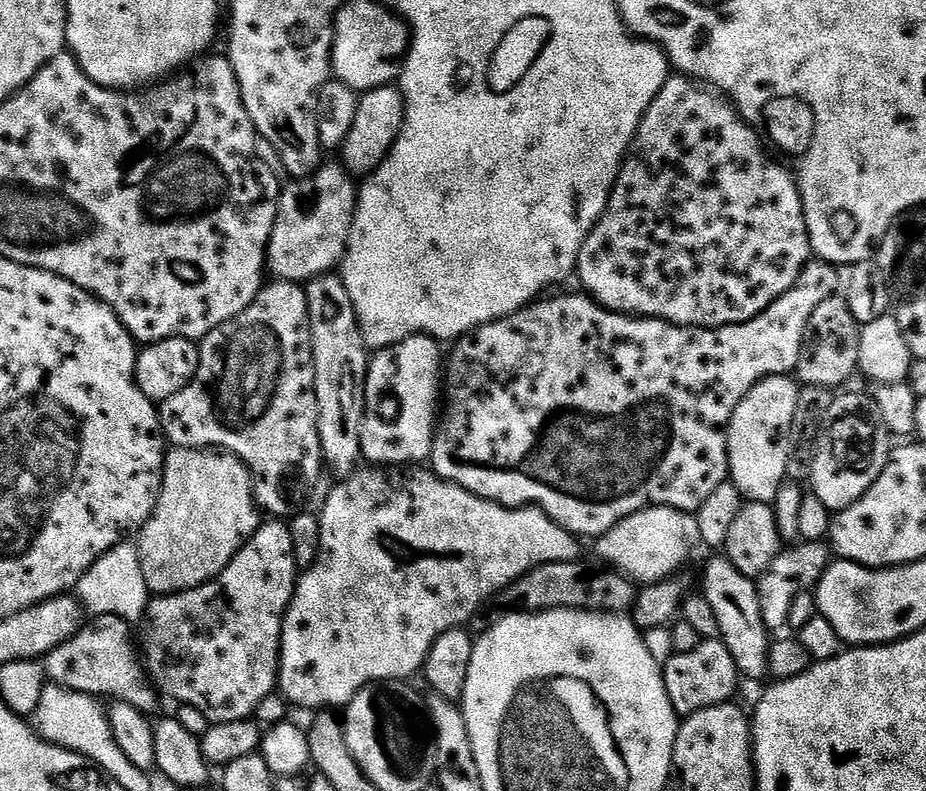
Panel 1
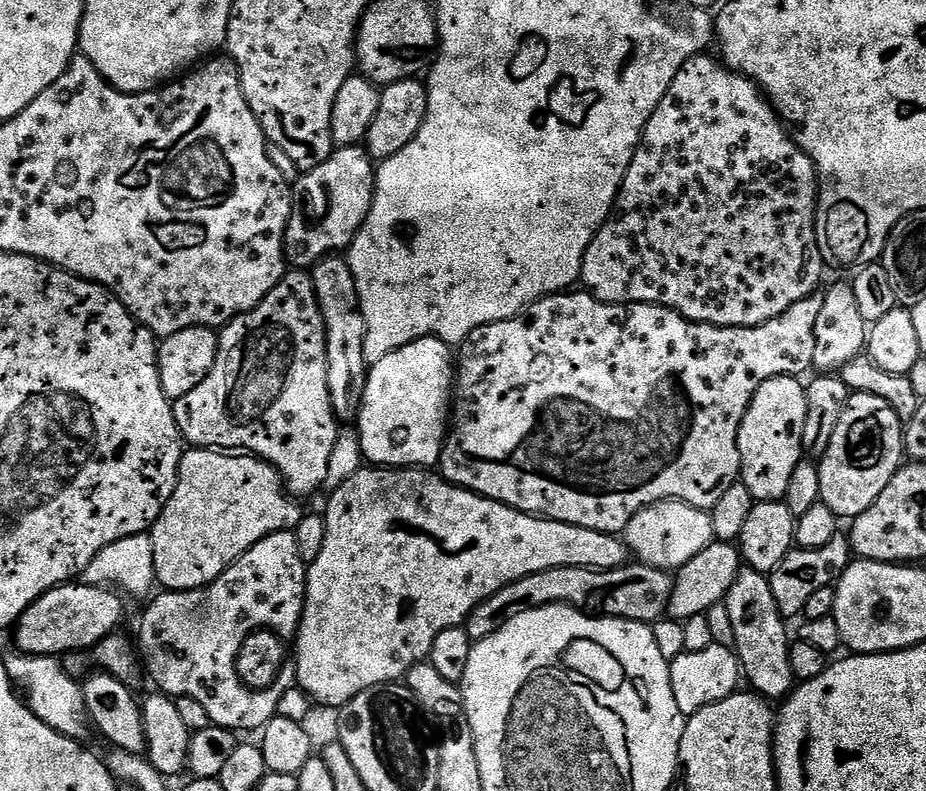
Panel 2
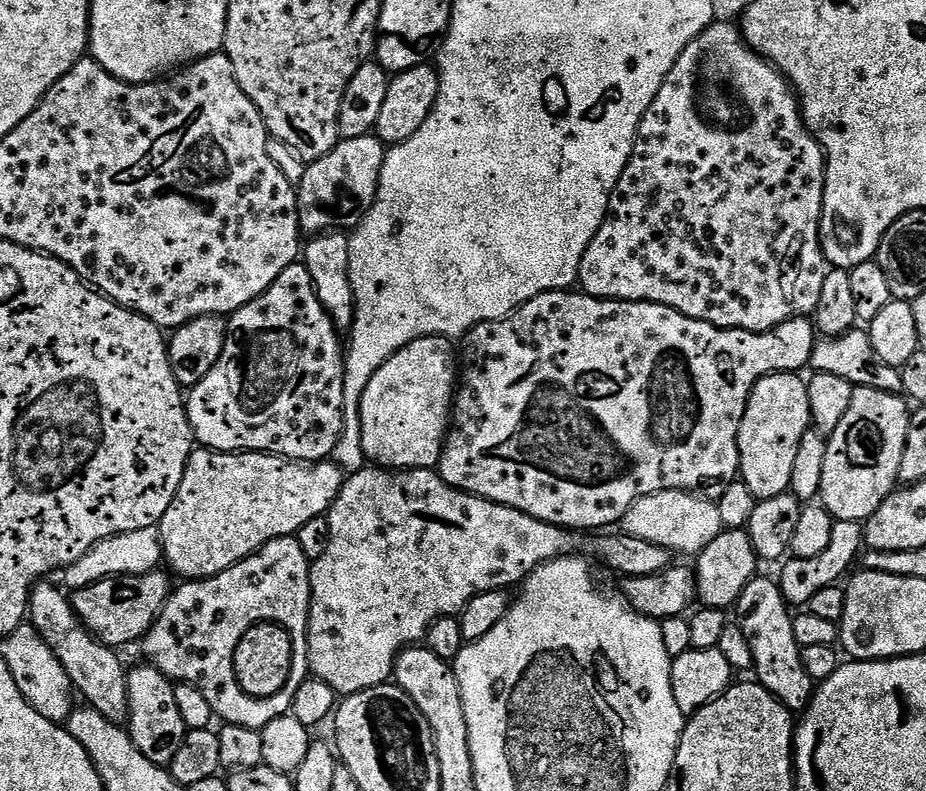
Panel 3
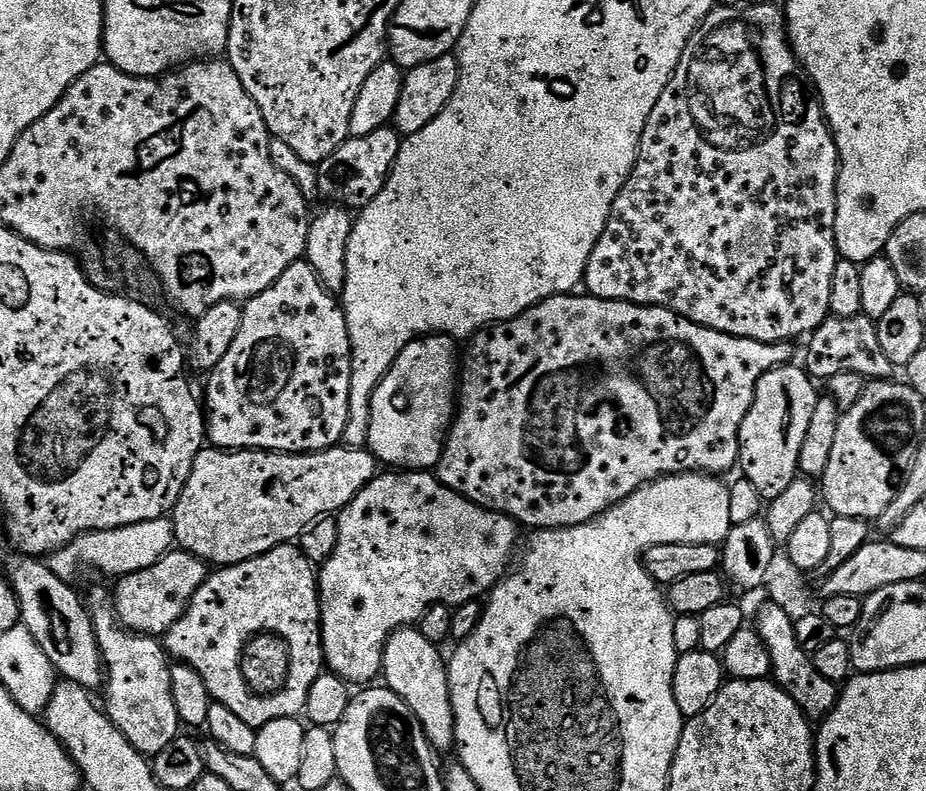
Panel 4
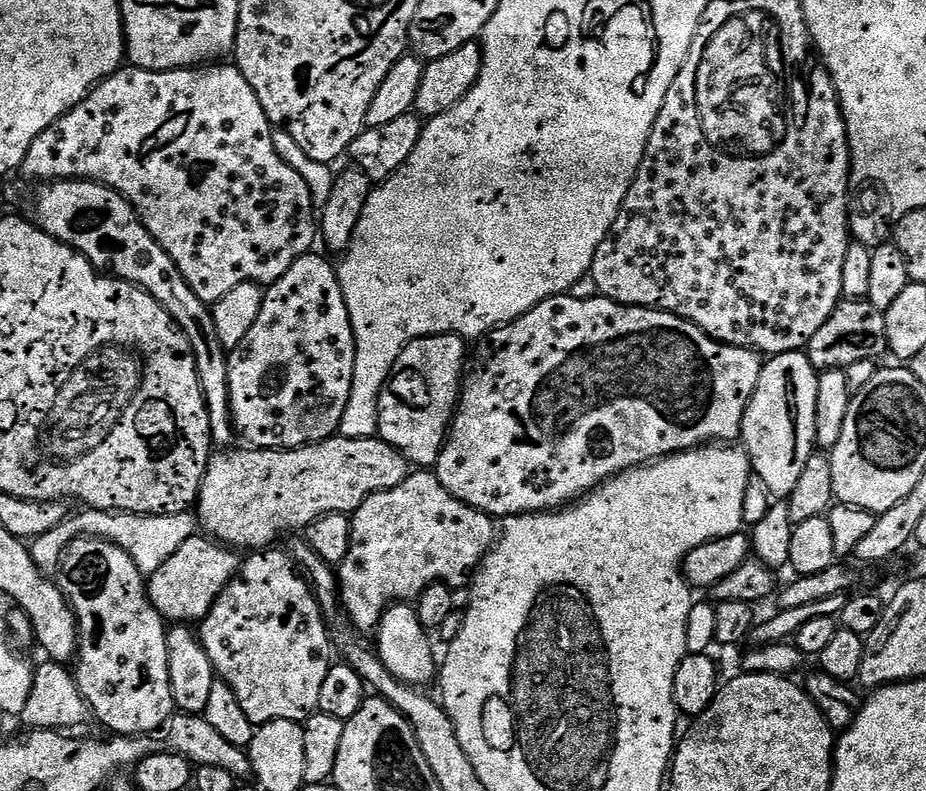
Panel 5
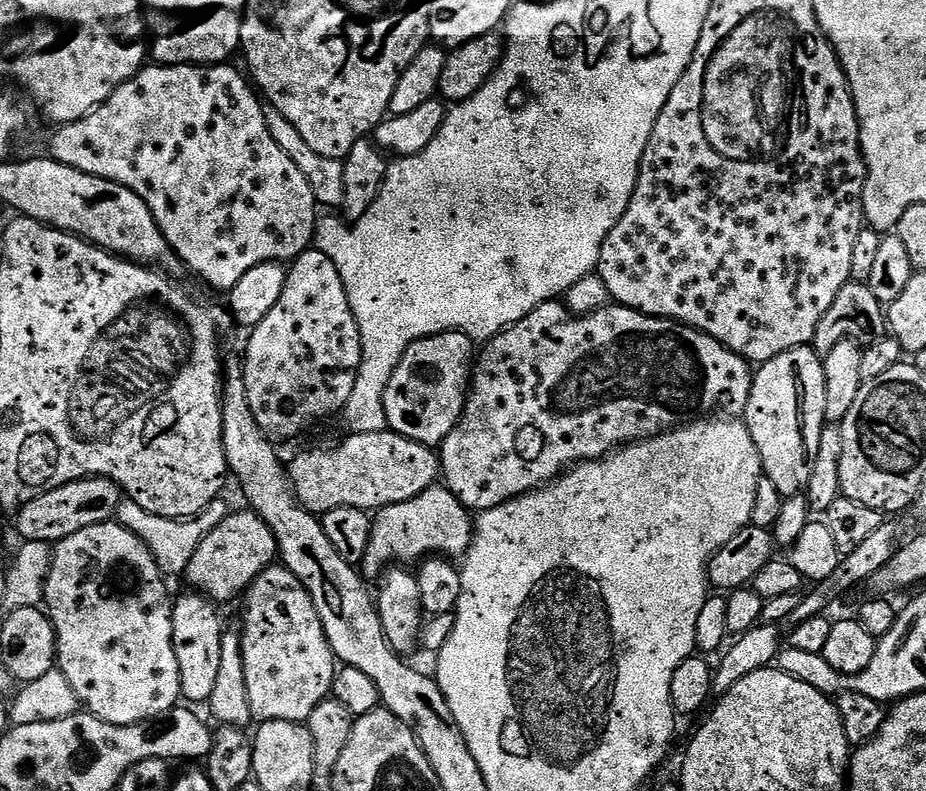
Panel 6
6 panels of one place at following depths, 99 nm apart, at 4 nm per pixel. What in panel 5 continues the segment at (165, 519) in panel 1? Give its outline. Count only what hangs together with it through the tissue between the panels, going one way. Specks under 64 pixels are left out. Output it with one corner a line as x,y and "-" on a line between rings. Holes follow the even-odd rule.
339,434
305,448
265,450
244,446
241,452
217,451
208,462
208,472
200,487
198,520
203,531
233,549
264,550
287,532
307,529
326,514
355,512
370,494
390,490
410,475
410,461
385,440
351,440

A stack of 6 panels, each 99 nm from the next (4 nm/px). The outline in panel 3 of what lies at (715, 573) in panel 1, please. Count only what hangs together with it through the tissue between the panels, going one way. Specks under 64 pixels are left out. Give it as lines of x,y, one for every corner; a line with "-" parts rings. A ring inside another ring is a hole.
764,574
757,575
749,582
746,590
742,590
740,601
734,605
734,612
740,615
739,626
753,651
755,679
763,688
770,690
778,702
787,706
789,712
800,714
812,700
814,682
810,674
806,674
806,666
802,666
801,648
794,638
794,616
788,611
790,605
780,593
779,583
775,579
767,580

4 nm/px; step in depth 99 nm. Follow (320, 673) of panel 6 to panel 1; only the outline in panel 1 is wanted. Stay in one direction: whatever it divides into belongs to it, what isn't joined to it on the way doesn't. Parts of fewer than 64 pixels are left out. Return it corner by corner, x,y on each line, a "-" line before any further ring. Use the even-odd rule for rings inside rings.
264,522
216,579
185,592
156,596
149,603
142,621
142,656
152,683
165,697
173,696
177,705
189,704
194,710
202,710
212,724
255,717
258,705
278,688
280,635
284,616
292,595
296,593
297,579
298,565
291,527
284,522

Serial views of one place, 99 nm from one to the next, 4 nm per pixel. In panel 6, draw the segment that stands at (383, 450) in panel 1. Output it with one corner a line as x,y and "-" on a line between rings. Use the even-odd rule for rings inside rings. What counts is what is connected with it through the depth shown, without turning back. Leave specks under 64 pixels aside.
443,332
414,342
398,362
384,391
389,429
419,444
443,444
464,413
473,367
474,341
466,334

